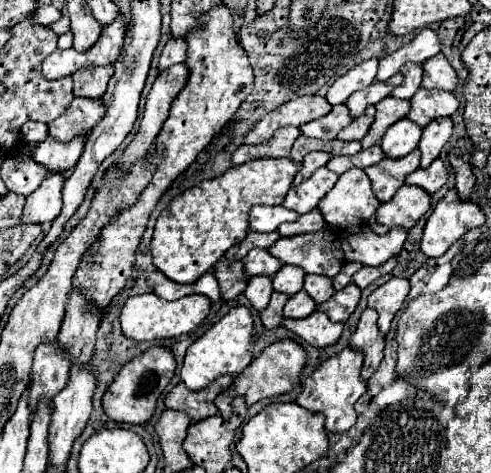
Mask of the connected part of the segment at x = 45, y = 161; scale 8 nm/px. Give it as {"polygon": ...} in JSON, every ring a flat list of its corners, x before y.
{"polygon":[[46,138,32,152,32,160,36,164,42,164,52,174,64,174,76,166,82,154,82,146,84,146,84,138,74,138,72,142,68,142,68,146,60,142,52,142,52,138]]}

